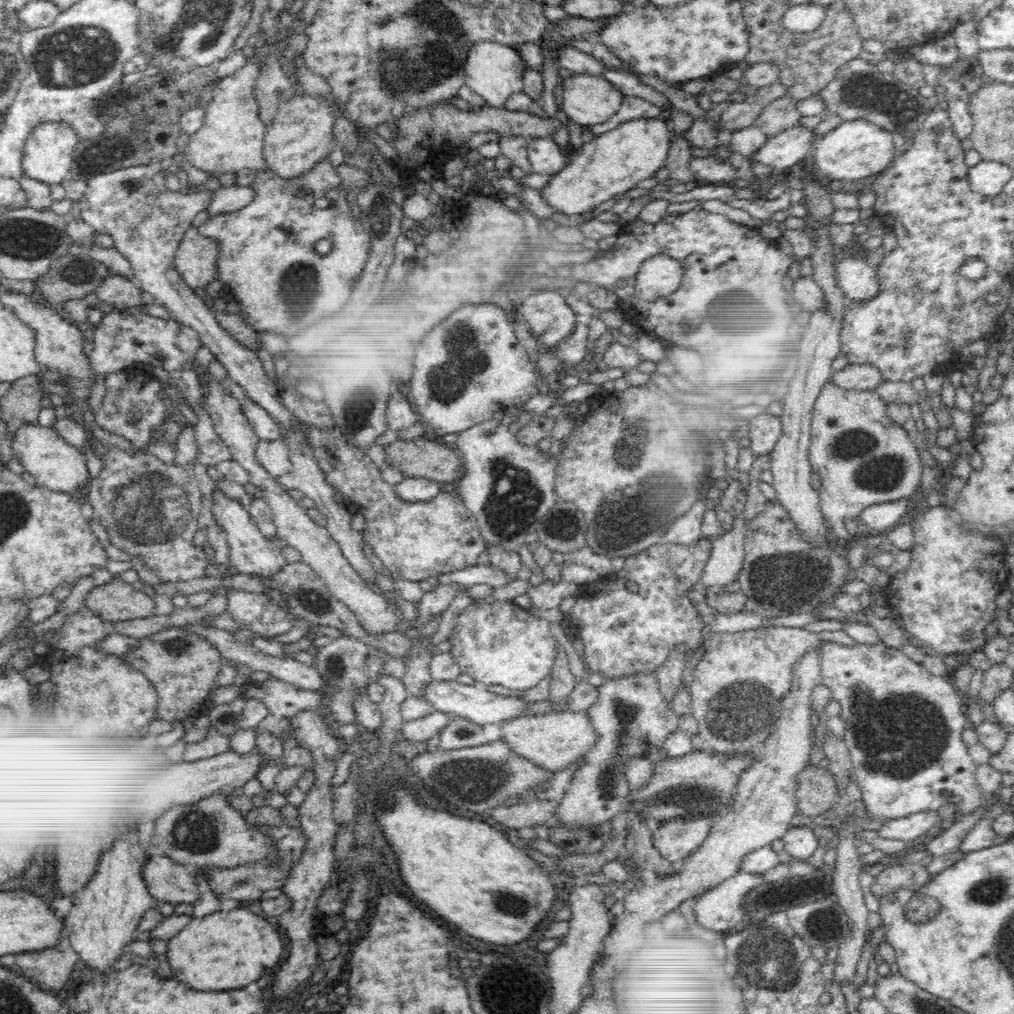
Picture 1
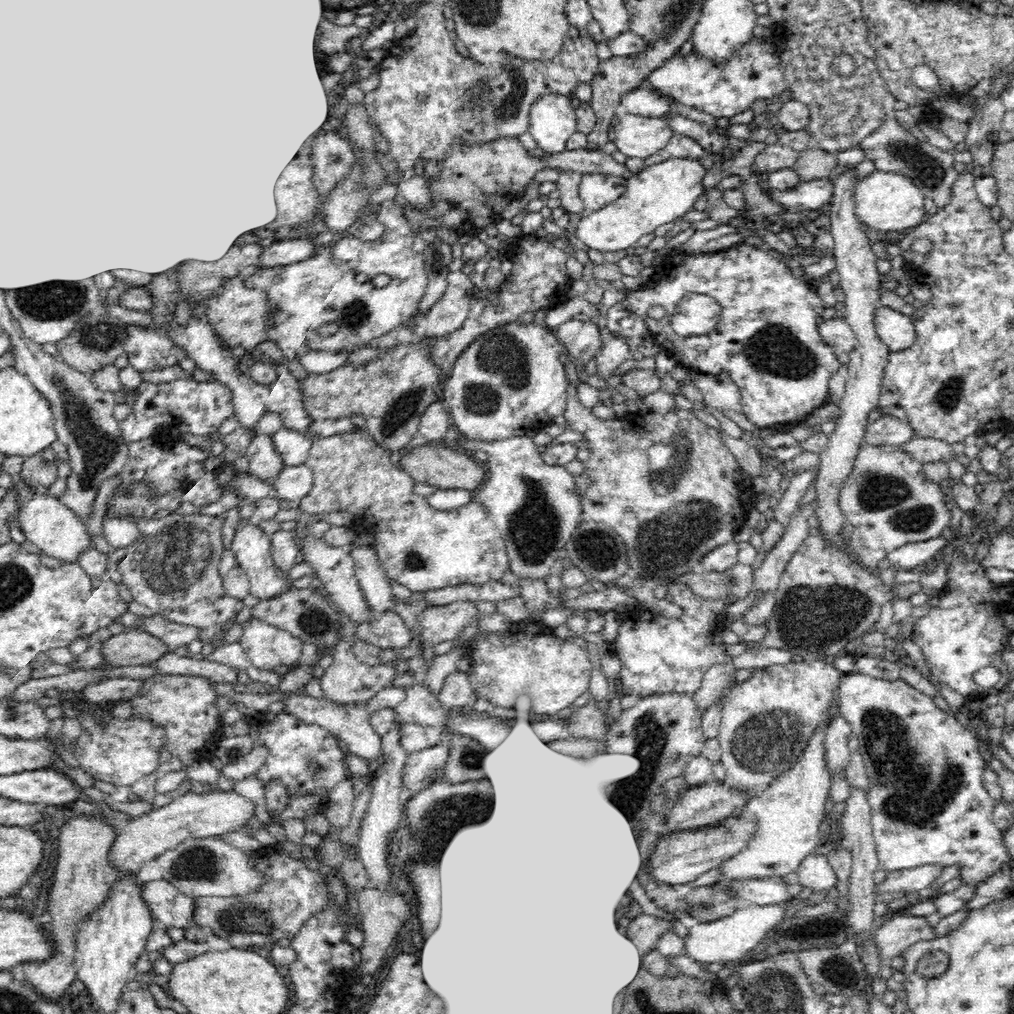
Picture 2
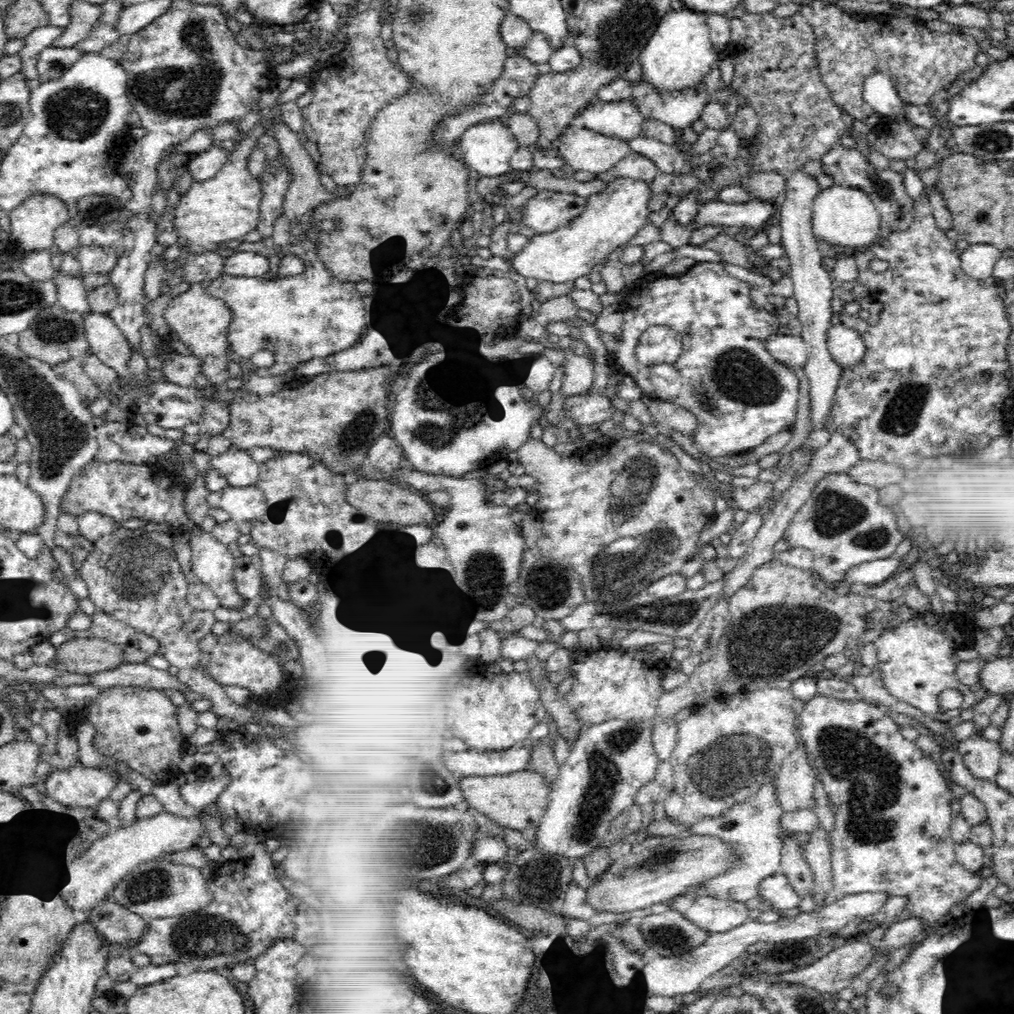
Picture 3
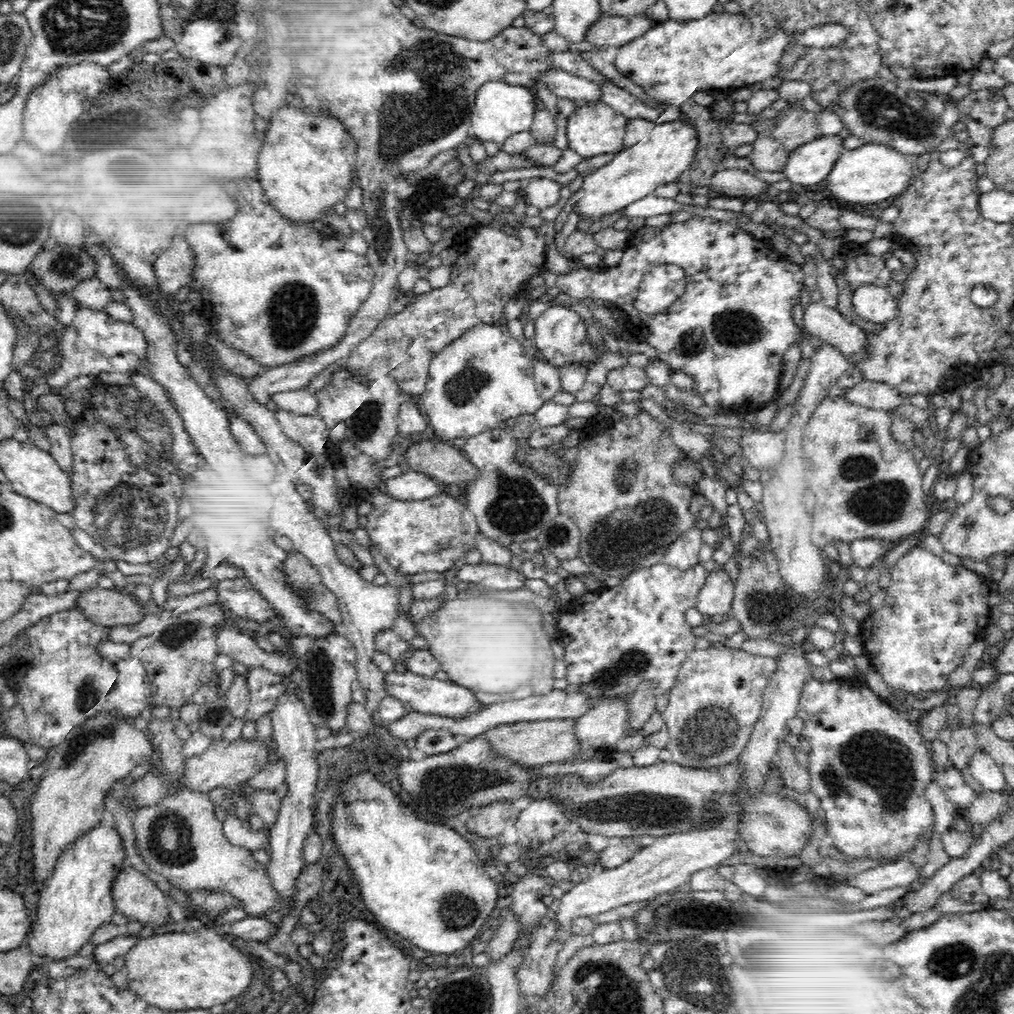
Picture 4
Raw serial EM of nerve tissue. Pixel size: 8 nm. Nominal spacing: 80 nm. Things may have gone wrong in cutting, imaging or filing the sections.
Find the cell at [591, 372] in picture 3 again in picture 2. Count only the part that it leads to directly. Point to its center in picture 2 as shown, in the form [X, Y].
[614, 351]

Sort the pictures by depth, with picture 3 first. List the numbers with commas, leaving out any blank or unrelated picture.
3, 2, 1, 4

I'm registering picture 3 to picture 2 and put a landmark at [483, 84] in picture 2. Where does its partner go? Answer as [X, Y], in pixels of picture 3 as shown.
[406, 111]

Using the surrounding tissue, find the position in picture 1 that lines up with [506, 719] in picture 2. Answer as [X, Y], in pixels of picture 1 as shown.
[492, 695]

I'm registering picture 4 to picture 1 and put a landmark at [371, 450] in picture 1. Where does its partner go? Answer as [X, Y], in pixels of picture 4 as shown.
[378, 447]

